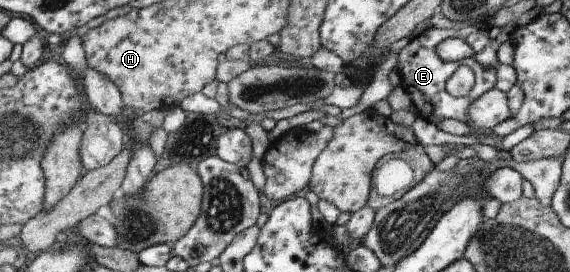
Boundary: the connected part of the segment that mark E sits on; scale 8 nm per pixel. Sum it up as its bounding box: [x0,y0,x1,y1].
[395,22,495,124]

